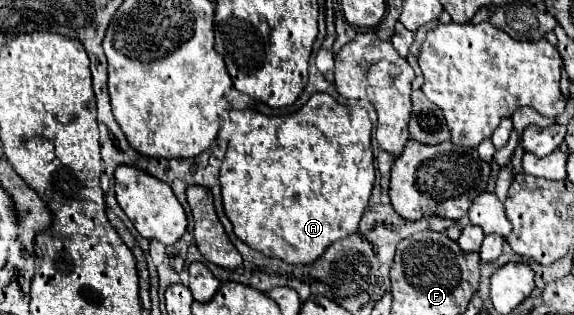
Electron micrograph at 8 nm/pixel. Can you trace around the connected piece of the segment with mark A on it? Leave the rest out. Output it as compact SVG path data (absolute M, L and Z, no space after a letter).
M313 94L297 112L287 116L265 116L261 112L245 110L243 116L237 118L225 158L219 168L219 182L221 182L221 194L223 194L223 208L227 218L233 224L235 236L245 242L247 246L259 250L265 256L275 256L289 264L309 264L315 262L329 244L353 234L357 230L357 224L367 208L367 200L371 196L371 188L375 182L375 166L373 166L373 152L371 152L371 118L363 106L341 106L337 104L329 94Z

